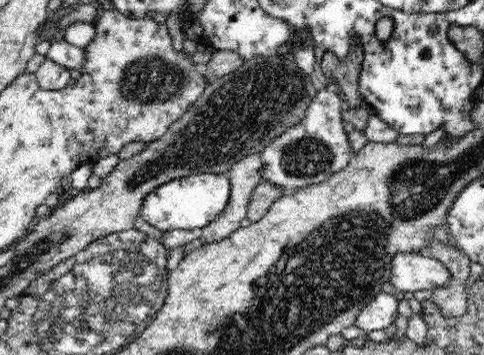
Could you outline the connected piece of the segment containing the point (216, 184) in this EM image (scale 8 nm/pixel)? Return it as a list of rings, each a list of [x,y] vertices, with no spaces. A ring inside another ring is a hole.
[[[211,171],[191,174],[162,184],[145,197],[139,216],[159,230],[199,231],[210,224],[226,208],[230,200],[231,187],[227,174],[214,174]]]

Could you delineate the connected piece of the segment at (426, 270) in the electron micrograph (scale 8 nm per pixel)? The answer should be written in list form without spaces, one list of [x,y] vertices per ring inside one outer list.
[[[398,252],[390,260],[390,280],[398,291],[416,292],[448,286],[450,271],[442,261],[425,252]]]

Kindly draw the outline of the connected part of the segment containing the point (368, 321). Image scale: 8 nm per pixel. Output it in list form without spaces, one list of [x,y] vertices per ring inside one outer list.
[[[380,291],[369,300],[366,308],[358,312],[354,325],[367,333],[375,330],[385,331],[398,314],[398,300],[393,295]]]

